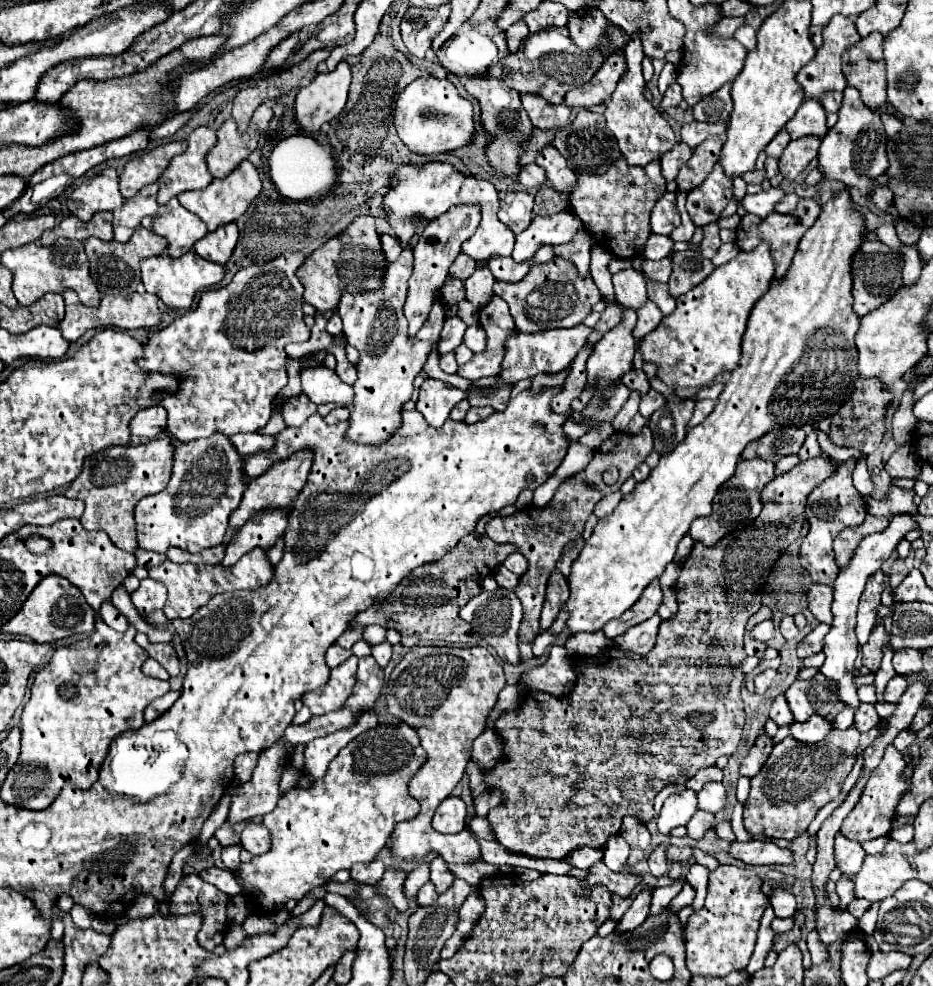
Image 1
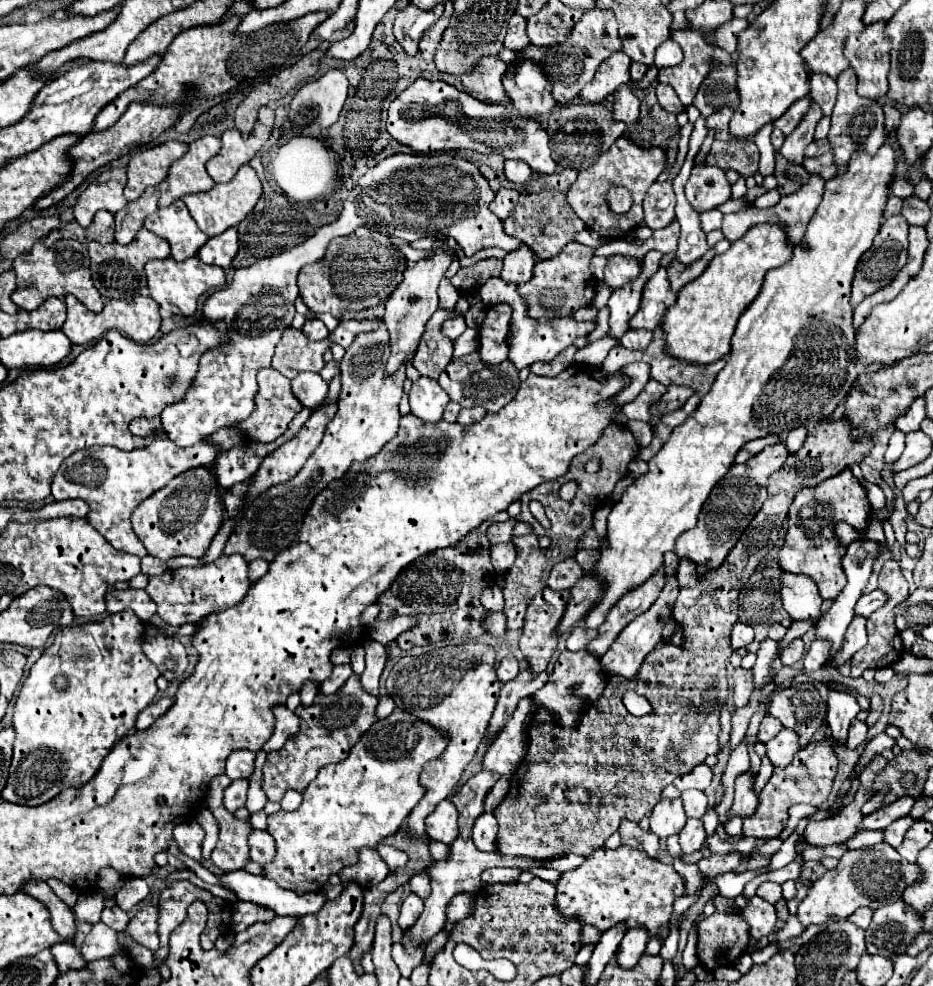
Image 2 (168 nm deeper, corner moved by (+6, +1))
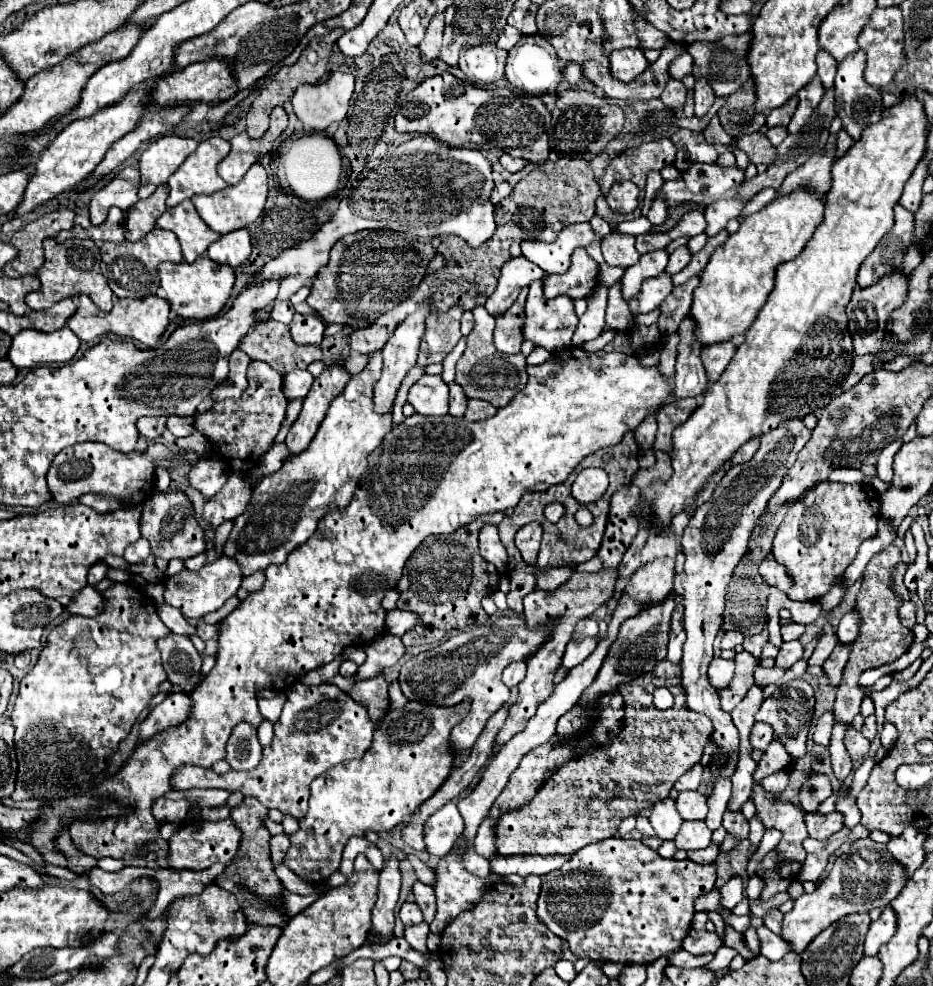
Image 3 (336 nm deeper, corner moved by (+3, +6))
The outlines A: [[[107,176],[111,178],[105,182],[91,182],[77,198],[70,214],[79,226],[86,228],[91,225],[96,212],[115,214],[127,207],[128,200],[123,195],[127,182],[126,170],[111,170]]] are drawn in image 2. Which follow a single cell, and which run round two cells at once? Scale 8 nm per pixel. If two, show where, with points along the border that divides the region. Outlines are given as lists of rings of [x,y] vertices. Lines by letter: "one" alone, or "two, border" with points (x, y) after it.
A: one

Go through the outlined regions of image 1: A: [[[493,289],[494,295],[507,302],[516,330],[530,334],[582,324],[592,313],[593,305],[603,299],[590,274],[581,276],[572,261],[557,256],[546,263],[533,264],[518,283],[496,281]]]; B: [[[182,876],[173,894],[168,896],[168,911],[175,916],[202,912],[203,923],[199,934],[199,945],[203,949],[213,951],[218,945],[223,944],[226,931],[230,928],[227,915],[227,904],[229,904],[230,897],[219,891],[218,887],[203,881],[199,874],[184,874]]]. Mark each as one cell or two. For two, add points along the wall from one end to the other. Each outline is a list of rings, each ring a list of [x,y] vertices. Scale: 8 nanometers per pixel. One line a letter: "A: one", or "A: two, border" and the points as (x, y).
A: one
B: one

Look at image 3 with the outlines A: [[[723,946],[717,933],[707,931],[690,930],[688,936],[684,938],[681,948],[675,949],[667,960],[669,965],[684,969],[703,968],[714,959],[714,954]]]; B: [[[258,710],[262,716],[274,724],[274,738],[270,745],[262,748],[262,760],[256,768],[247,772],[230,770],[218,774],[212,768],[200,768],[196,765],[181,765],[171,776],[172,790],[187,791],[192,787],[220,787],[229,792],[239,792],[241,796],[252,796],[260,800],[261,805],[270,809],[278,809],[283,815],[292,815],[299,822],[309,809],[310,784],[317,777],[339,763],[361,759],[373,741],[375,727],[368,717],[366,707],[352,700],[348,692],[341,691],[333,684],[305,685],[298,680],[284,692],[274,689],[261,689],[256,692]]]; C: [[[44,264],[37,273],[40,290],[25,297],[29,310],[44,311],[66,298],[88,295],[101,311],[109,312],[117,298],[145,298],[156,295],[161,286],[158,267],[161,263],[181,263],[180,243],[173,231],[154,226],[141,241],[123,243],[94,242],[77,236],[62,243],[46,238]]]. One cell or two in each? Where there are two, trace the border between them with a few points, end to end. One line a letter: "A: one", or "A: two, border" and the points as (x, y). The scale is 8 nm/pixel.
A: two, border (681, 948), (694, 955), (702, 955), (708, 952), (714, 953)
B: two, border (284, 691), (285, 701), (275, 724)
C: two, border (97, 242), (100, 254), (100, 272), (116, 298)

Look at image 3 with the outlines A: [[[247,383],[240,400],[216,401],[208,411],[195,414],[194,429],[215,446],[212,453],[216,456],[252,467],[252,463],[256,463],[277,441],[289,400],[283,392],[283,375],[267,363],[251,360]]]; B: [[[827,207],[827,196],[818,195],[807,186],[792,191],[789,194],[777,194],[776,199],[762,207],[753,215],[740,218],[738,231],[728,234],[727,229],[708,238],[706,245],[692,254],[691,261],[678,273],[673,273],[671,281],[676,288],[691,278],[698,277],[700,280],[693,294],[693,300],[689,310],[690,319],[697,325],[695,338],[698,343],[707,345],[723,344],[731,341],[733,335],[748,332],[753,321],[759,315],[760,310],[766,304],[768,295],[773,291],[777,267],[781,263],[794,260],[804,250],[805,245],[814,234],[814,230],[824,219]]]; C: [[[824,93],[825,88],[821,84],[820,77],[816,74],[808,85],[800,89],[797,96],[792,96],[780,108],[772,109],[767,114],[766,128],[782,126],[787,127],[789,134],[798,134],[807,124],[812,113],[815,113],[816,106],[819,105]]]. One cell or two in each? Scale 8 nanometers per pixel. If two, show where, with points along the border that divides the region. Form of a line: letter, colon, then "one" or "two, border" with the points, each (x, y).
A: one
B: two, border (729, 234), (727, 239), (713, 251), (698, 277)
C: two, border (797, 95), (797, 105), (791, 114), (787, 126)

